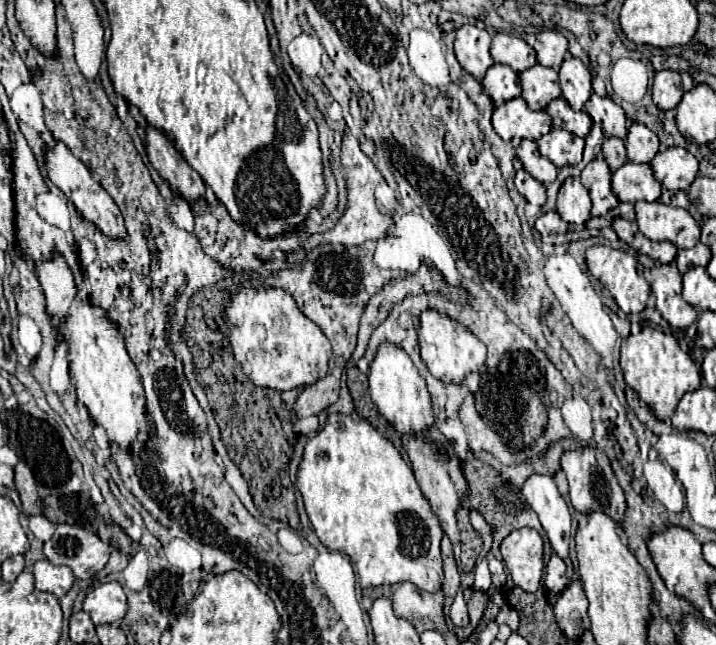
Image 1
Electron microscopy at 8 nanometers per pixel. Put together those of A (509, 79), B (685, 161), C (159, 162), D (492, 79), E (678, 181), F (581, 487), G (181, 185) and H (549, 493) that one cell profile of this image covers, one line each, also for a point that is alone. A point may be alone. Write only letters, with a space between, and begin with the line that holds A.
A D
B E
C G
F
H

